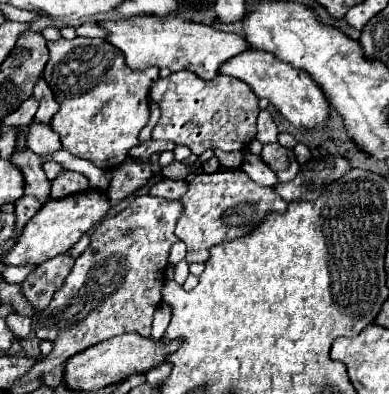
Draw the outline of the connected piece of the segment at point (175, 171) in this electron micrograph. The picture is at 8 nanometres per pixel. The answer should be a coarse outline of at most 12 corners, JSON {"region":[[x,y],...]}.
{"region":[[205,151],[189,169],[174,161],[162,168],[160,175],[173,180],[184,179],[213,157]]}

